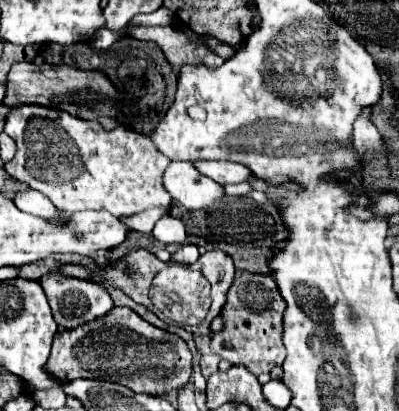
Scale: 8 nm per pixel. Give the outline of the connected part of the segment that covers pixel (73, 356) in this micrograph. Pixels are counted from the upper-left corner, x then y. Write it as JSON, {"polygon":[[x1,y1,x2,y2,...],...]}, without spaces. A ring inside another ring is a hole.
{"polygon":[[114,307,104,317,84,327,56,333,52,355,44,369,62,385,74,379,86,379,86,375,90,375,94,379,122,383,134,393,164,395,188,383,192,375,192,353,178,335,146,323,128,307],[92,363,96,363,96,367]]}

